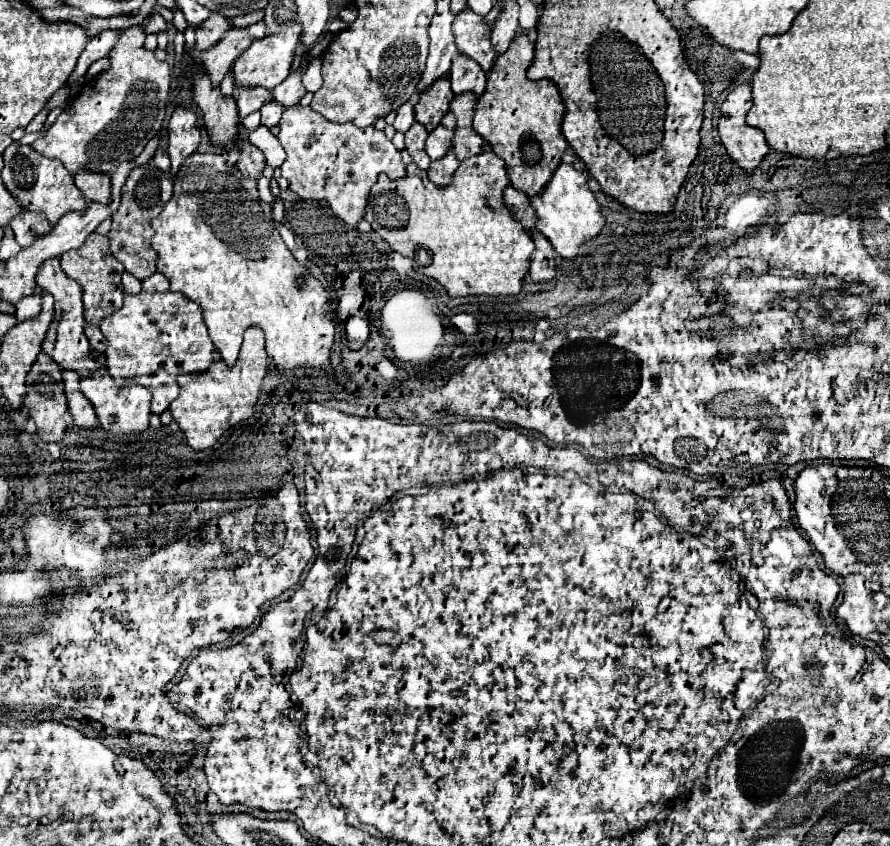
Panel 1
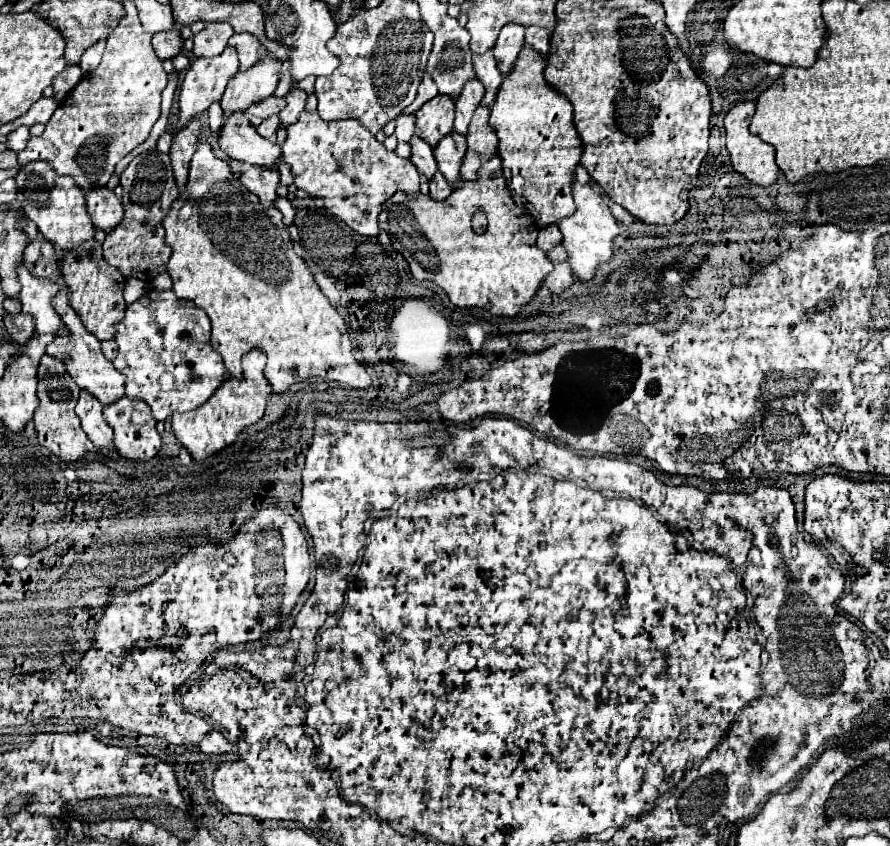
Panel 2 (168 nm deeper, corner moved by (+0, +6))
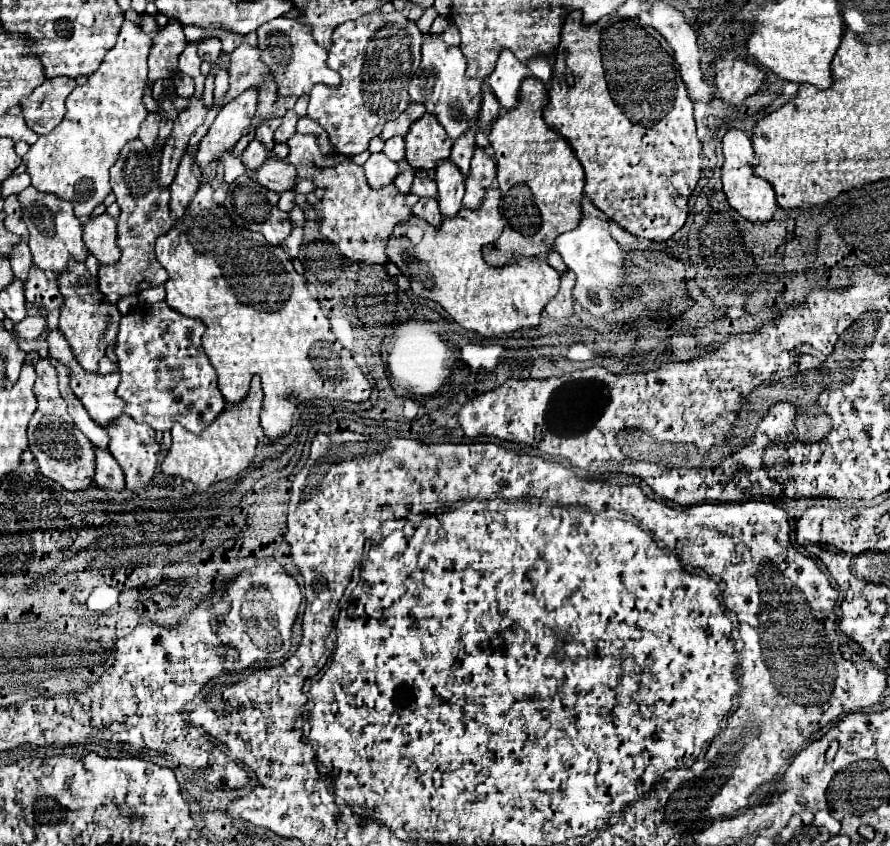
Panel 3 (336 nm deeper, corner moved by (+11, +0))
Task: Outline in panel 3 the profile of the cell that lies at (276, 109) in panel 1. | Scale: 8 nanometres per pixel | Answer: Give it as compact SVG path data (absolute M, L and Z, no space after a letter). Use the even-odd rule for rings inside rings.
M253 138L249 142L249 146L243 150L241 160L243 160L243 164L245 164L247 170L253 170L253 168L259 168L263 164L263 160L267 158L267 154L269 152L265 152L265 144L261 144L259 140Z

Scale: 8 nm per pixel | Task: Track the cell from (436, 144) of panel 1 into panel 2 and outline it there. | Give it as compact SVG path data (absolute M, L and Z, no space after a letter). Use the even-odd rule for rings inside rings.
M452 132L440 146L434 150L434 158L438 162L438 170L444 174L444 178L456 188L456 184L462 180L460 178L460 166L466 154L466 138Z

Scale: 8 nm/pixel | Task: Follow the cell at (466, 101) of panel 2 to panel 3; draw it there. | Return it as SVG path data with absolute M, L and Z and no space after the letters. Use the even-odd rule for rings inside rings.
M465 132L465 136L461 136L461 140L453 142L449 158L459 166L463 176L467 176L467 172L469 172L469 160L473 156L473 146L475 146L475 132Z

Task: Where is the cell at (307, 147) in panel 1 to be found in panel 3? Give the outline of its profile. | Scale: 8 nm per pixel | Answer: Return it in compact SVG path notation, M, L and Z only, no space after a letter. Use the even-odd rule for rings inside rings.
M295 132L287 140L287 146L289 146L287 162L295 166L297 178L311 180L317 188L323 190L319 212L323 240L337 244L341 254L353 262L383 264L387 260L385 242L393 232L393 226L409 220L411 216L411 208L405 204L405 194L399 192L395 184L389 184L381 190L373 190L367 184L363 166L357 166L351 156L339 152L323 154L319 138L315 134Z

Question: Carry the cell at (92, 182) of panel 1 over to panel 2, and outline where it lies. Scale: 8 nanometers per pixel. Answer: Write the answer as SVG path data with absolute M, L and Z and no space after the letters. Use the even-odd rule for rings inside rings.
M100 188L100 190L88 190L86 194L86 204L88 204L88 214L92 218L92 224L98 230L110 232L114 230L122 218L124 218L124 208L122 202L118 200L118 196L108 190L108 188Z

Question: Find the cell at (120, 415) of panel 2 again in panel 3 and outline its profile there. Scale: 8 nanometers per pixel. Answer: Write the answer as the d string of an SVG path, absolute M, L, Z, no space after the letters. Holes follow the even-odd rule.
M123 414L121 420L109 424L105 432L109 436L109 452L125 472L127 488L147 486L157 468L159 444L155 440L155 430Z

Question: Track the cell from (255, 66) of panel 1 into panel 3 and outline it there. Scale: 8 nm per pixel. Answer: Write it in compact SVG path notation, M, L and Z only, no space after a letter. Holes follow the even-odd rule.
M247 88L241 96L229 100L221 106L217 118L209 126L209 132L203 136L195 162L207 166L217 160L221 152L233 148L241 138L243 130L251 124L251 118L257 110L257 88Z

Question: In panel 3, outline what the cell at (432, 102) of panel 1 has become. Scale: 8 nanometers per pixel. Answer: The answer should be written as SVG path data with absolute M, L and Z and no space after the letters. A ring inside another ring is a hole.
M425 112L425 116L421 116L421 120L415 120L405 136L405 144L407 144L407 162L413 168L435 168L437 162L449 158L451 152L451 144L453 140L449 140L449 136L445 136L445 130L441 128L441 124L437 124L437 118L429 116L429 112Z

